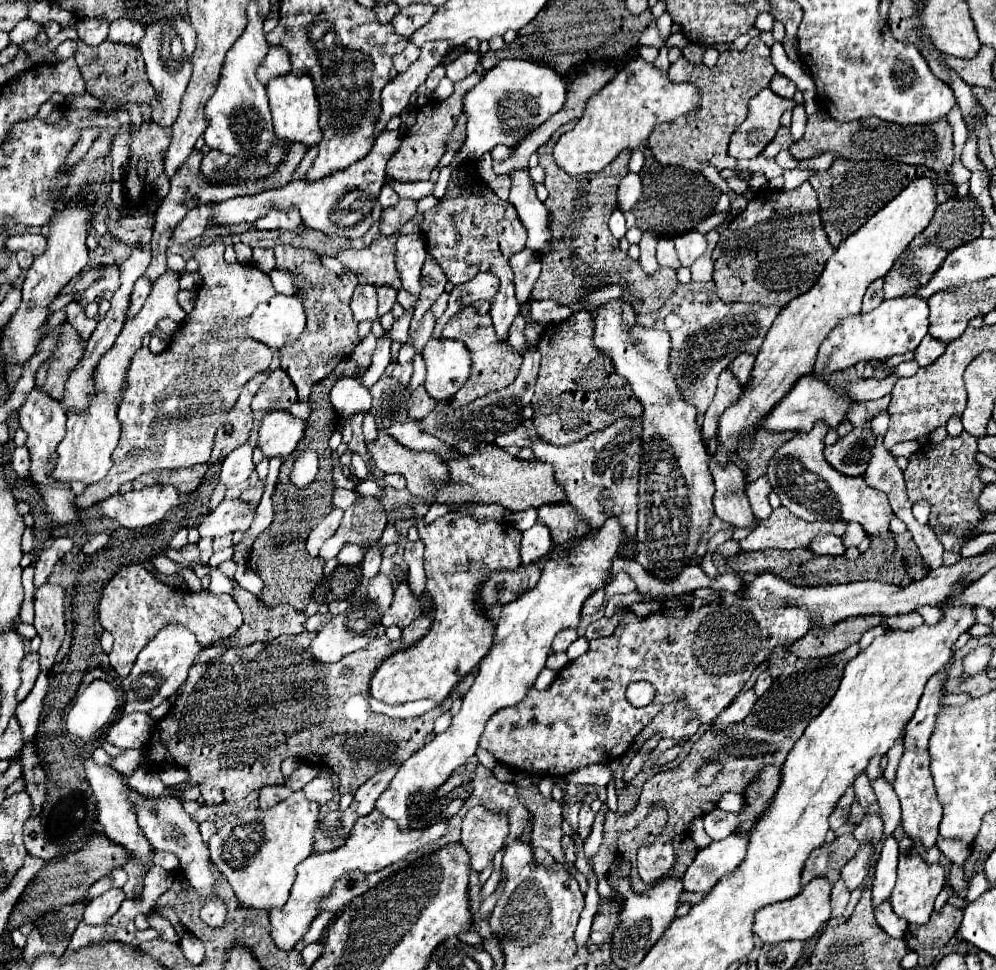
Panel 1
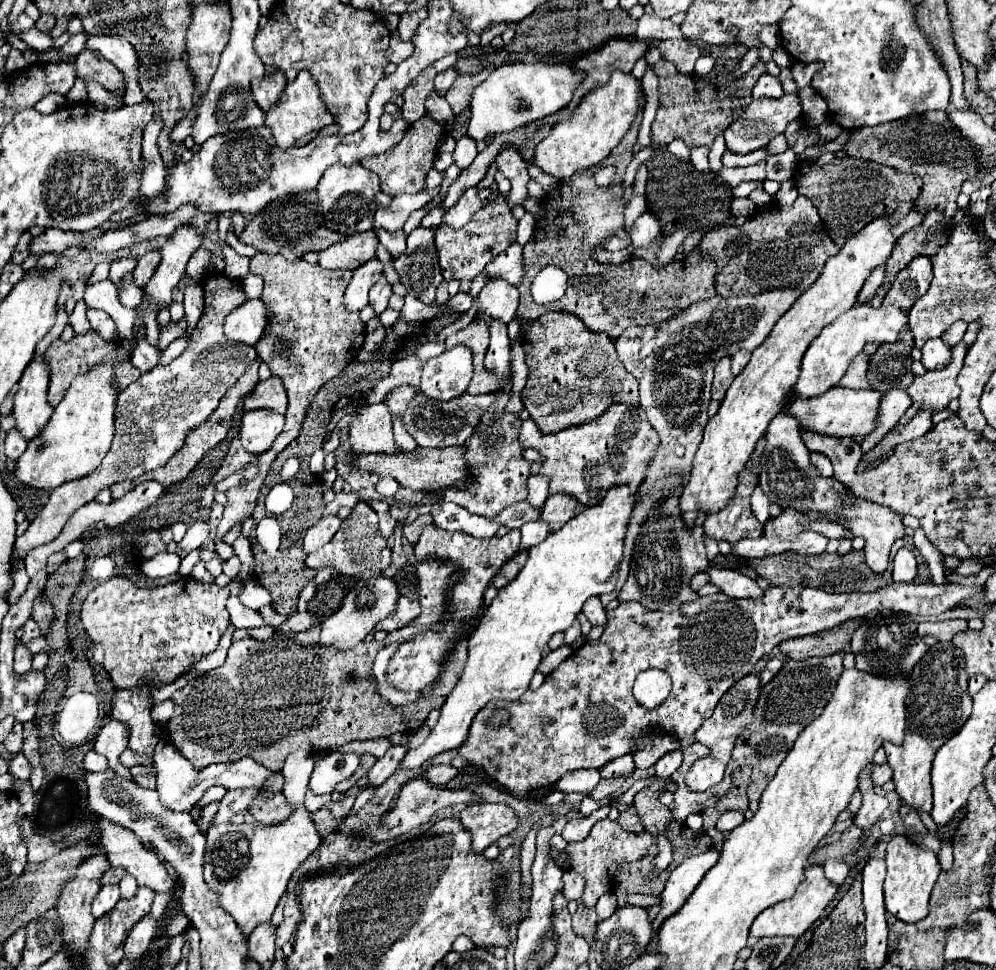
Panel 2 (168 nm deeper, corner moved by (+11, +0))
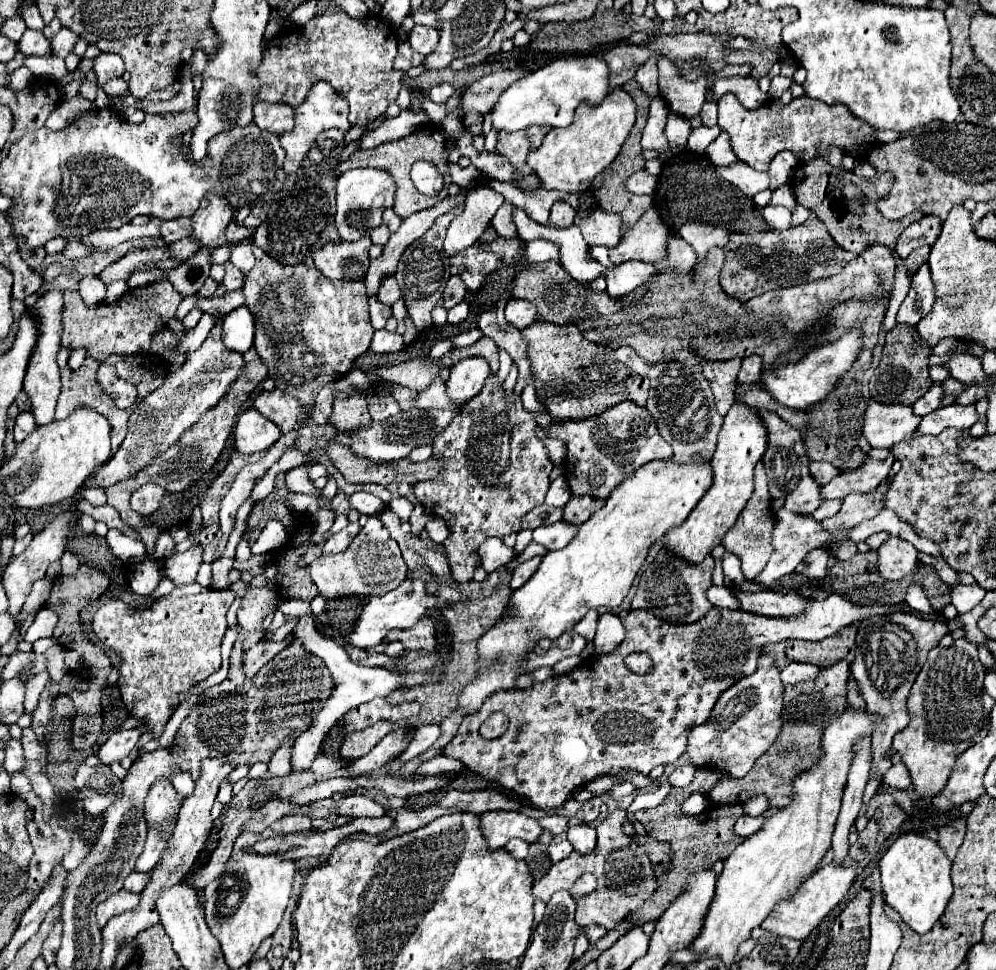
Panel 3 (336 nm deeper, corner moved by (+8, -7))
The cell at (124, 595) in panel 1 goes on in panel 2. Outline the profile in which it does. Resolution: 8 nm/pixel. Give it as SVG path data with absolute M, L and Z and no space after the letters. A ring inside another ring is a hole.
M117 575L87 595L81 607L81 621L89 637L103 645L103 667L115 687L135 687L147 673L159 687L173 683L189 663L215 651L231 623L225 609L227 597L227 587L197 583L191 577L181 577L163 587L143 589L131 583L129 577Z

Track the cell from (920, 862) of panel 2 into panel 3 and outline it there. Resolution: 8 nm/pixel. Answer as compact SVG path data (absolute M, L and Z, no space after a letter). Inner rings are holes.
M914 832L904 834L888 848L878 866L886 904L890 904L914 932L926 934L932 930L954 892L950 882L950 860L938 842Z

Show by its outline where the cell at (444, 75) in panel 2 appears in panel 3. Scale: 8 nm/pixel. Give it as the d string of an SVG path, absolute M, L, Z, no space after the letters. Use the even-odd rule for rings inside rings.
M440 84L440 86L434 86L434 88L428 90L428 98L430 98L432 102L436 102L436 104L442 104L442 102L446 102L446 100L452 96L452 92L454 92L452 86Z

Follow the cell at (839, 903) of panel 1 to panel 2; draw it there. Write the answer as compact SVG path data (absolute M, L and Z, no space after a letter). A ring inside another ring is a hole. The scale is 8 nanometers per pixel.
M829 859L825 863L825 877L833 885L843 885L847 875L849 875L849 867L845 867L845 863L841 863L841 859Z

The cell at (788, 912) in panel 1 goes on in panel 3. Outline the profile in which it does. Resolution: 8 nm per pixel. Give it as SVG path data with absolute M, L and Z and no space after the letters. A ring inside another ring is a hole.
M834 862L822 866L816 874L812 874L792 896L792 900L782 900L762 922L762 928L776 932L778 936L788 936L794 940L804 940L820 922L822 918L844 900L850 884L856 878L856 866L838 866Z

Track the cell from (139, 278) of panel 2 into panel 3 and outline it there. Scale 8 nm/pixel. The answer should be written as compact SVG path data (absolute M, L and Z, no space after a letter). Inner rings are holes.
M182 238L182 240L174 242L174 244L170 244L168 248L174 252L176 260L188 260L188 258L192 258L198 252L200 246L198 246L196 238Z

